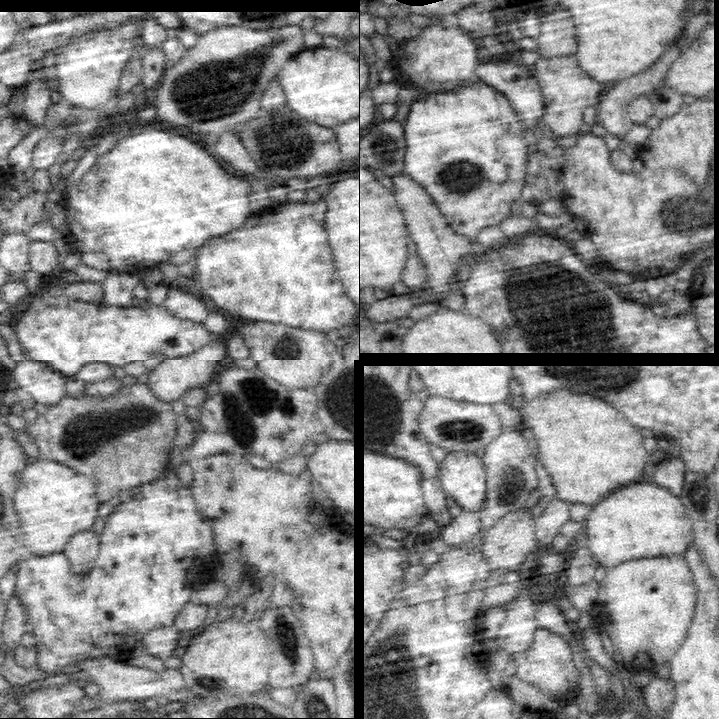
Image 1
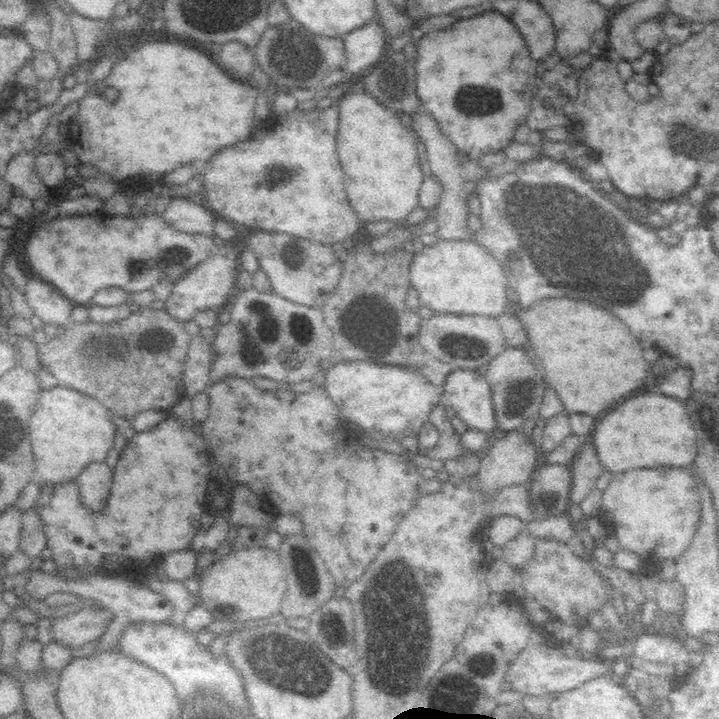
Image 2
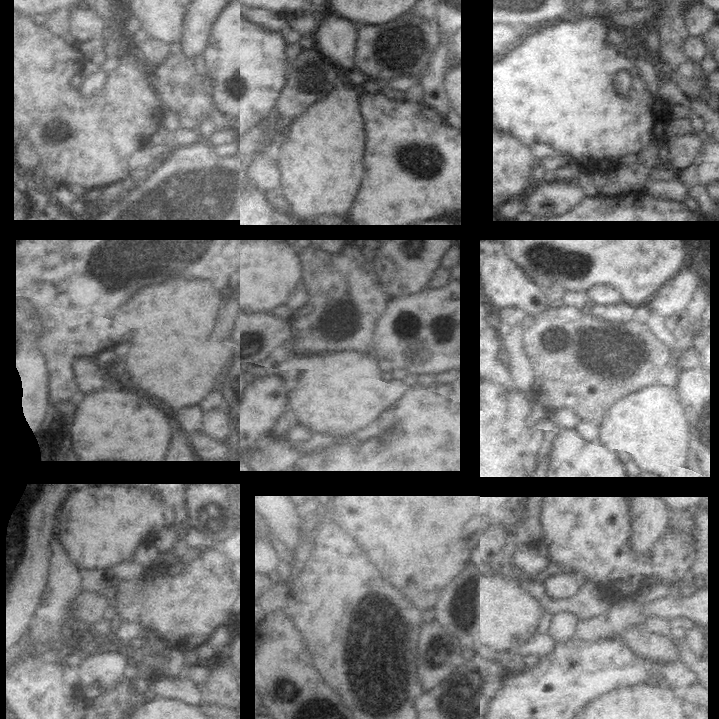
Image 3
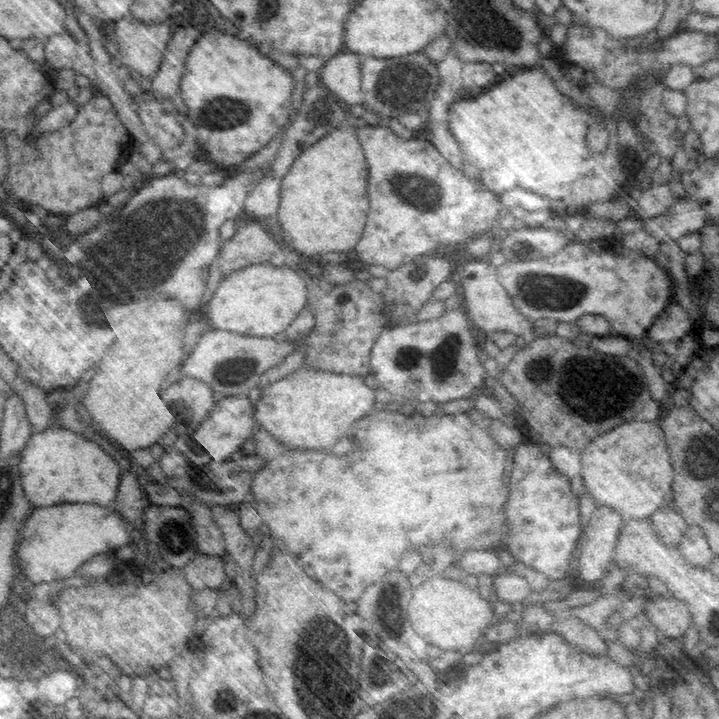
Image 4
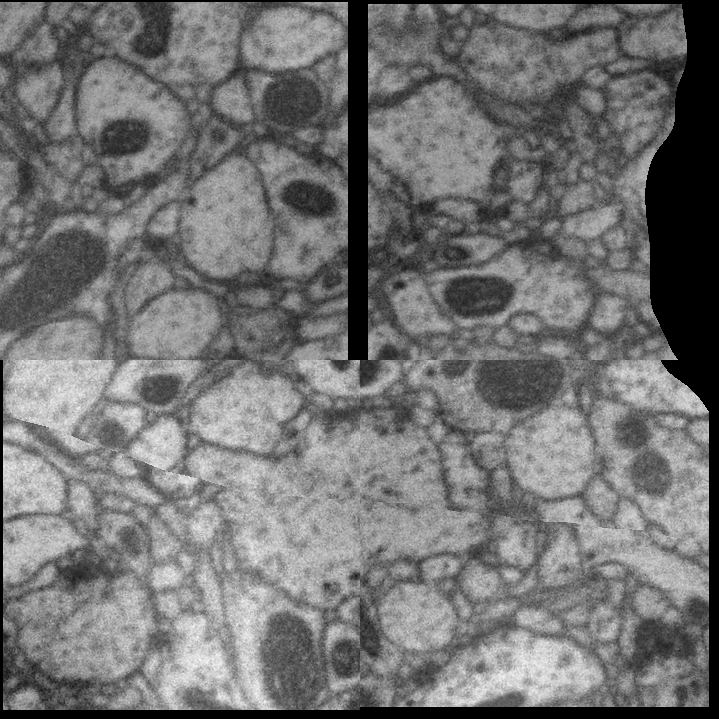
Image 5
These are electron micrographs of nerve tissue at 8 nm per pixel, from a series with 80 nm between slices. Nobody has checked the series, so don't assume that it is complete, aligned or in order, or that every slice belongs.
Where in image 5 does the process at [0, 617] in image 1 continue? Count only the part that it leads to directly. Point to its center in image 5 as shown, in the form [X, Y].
[629, 520]

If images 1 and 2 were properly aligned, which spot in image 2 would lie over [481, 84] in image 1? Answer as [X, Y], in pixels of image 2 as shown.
[489, 8]

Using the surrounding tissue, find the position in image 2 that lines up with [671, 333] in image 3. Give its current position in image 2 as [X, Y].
[45, 338]

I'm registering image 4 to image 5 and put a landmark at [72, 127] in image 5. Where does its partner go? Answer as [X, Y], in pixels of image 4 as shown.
[175, 98]

